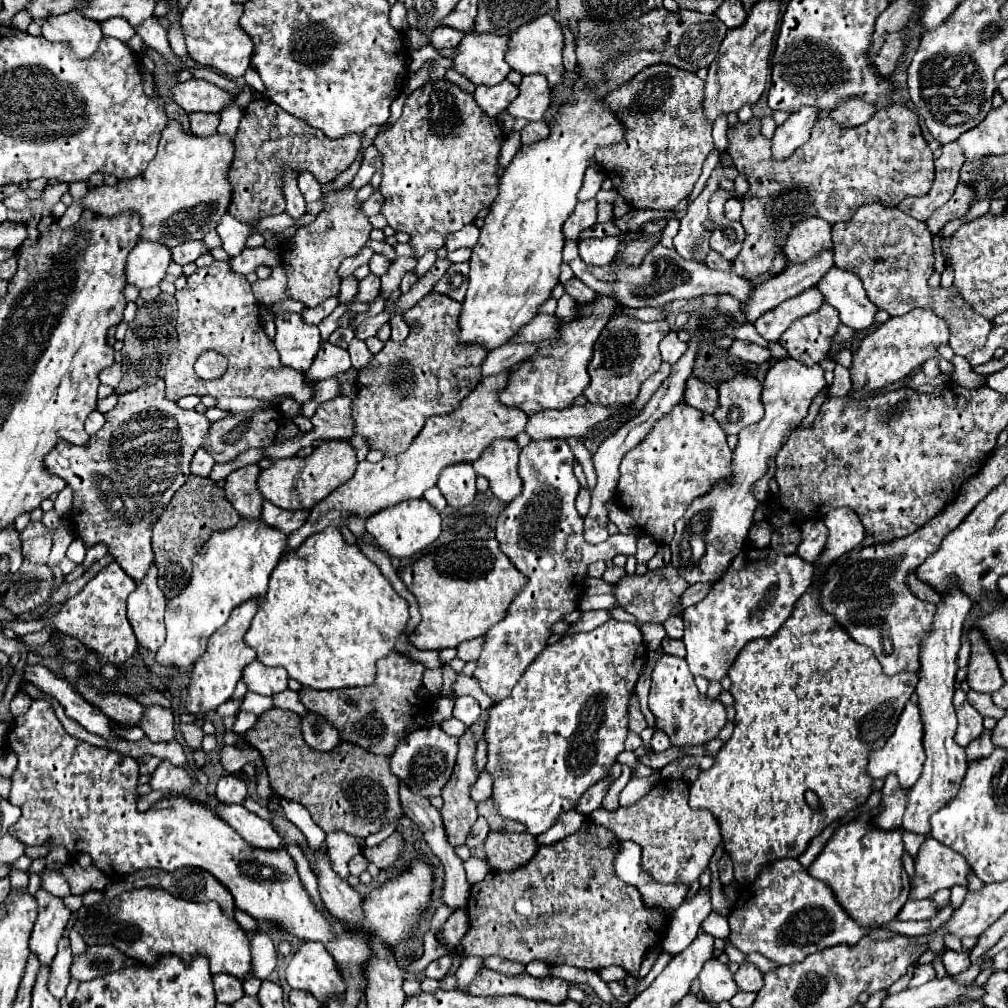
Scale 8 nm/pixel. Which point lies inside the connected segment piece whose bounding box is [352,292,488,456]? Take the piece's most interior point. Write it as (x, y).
(428, 374)

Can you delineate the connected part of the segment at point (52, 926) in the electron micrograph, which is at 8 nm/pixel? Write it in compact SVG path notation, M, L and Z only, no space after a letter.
M42 888L36 892L36 902L38 920L30 936L30 950L36 954L42 966L50 966L58 952L58 940L62 938L62 930L66 928L70 910L64 906L62 898L52 896Z

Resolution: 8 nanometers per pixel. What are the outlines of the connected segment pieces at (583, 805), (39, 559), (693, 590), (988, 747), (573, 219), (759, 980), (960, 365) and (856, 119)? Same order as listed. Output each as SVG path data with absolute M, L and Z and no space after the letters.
M614 764L612 768L610 768L610 772L608 772L608 776L606 778L602 778L600 782L596 782L594 786L590 786L588 790L586 790L586 794L582 794L582 798L580 798L580 802L578 802L578 812L582 812L582 814L592 814L596 808L600 808L600 804L602 804L602 798L606 796L606 792L608 792L608 788L610 788L610 784L618 778L622 774L622 764Z
M50 536L22 540L22 556L28 562L34 562L34 564L48 564L50 548L52 548L52 538Z
M692 584L692 586L688 586L686 592L684 592L682 598L680 598L682 610L686 610L688 606L700 602L700 600L710 592L710 586L712 586L712 584Z
M984 730L974 742L968 744L968 748L966 748L968 762L974 762L978 758L986 758L986 756L990 756L994 752L994 744L992 744L990 736L992 736L992 732L990 730Z
M596 200L580 202L572 216L564 222L564 238L578 242L580 234L596 222Z
M744 962L738 972L734 974L734 980L740 990L744 992L758 992L764 986L764 974L750 962Z
M954 356L951 362L955 368L951 379L955 384L967 389L975 389L986 385L986 377L976 373L965 357Z
M854 96L854 98L848 98L844 104L840 104L836 110L832 110L830 116L838 120L842 126L854 128L854 126L864 124L874 112L876 112L876 104L864 102L862 98Z

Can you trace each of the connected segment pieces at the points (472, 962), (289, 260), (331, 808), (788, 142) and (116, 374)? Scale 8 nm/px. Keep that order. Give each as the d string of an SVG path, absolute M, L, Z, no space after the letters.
M464 958L456 970L458 976L458 990L464 990L472 978L476 976L476 972L482 968L482 958Z
M344 188L336 194L326 196L324 202L328 204L326 210L320 212L312 224L298 228L298 234L290 242L280 244L282 268L288 278L286 294L288 298L302 302L306 308L314 308L322 304L326 298L338 294L338 266L344 258L358 254L358 250L366 244L368 234L372 230L372 224L360 212L360 206L356 202L356 190Z
M270 708L262 716L258 716L258 722L244 734L244 738L250 746L256 746L256 750L262 754L272 790L280 798L302 804L310 812L312 820L324 832L342 830L350 836L366 838L370 834L378 832L384 824L394 822L396 818L402 816L400 798L398 798L400 780L392 774L388 756L370 754L370 752L362 750L358 744L350 744L350 742L342 742L330 752L318 752L304 742L302 730L300 730L300 716L296 716L290 710L280 710L280 708Z
M802 106L802 110L790 114L790 118L776 128L772 138L772 154L776 160L788 158L796 148L800 148L808 138L814 124L820 120L820 110Z
M112 364L112 366L108 366L106 370L102 370L100 372L100 382L102 384L108 384L108 386L112 386L112 388L116 388L118 384L120 384L120 378L122 378L122 368L120 368L120 364Z

